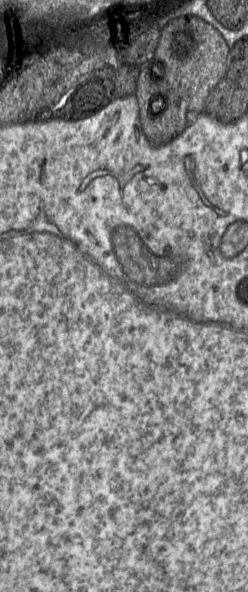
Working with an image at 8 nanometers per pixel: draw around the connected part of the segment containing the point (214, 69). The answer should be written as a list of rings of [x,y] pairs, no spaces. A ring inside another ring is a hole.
[[[181,16],[161,30],[154,53],[154,61],[160,65],[160,76],[152,72],[153,63],[139,67],[140,76],[134,94],[138,100],[142,131],[153,147],[171,142],[205,112],[210,94],[226,77],[230,52],[220,32],[197,16]]]

